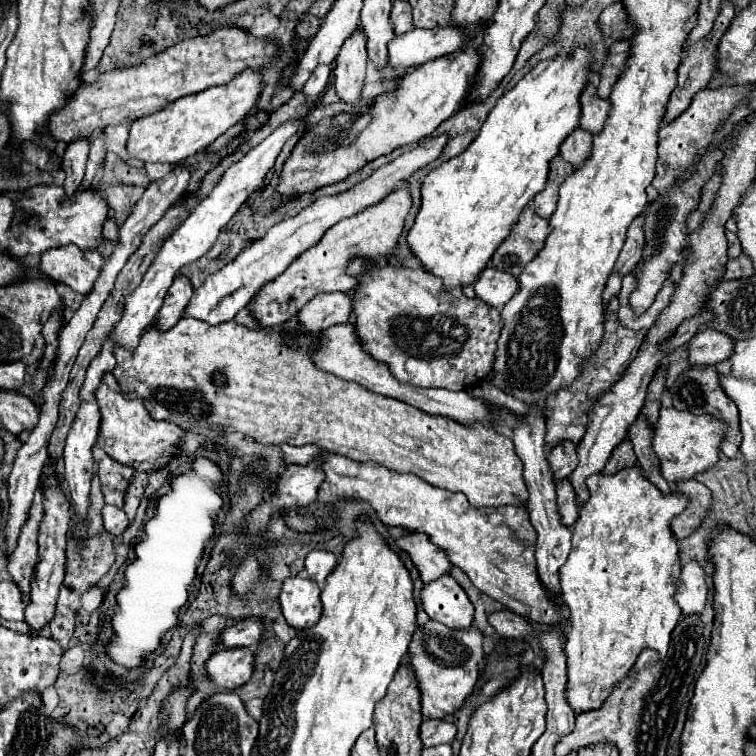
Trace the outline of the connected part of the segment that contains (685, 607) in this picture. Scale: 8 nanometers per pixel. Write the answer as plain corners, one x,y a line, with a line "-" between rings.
691,559
681,571
675,601
679,603
685,615
701,613
707,601
707,593
709,593
709,587
705,581
705,571
699,561

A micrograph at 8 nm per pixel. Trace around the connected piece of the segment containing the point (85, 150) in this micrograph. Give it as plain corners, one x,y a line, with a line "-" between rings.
79,137
79,139
71,141
71,145
67,145
67,149
65,149
61,165
63,165
65,173
67,173
63,189
69,195
69,199
73,199
73,193
81,185
81,179
85,175
87,155
89,155
89,141
85,137

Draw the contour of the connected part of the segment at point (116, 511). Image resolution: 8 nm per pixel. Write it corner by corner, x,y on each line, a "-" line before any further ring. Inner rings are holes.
105,505
103,507
103,525
111,535
121,537
123,531
127,529
127,525
129,525
129,517
127,517
127,513
123,509

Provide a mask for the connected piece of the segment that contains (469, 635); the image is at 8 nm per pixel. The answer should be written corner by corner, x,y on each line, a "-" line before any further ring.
429,621
427,625
417,627
413,633
409,653
409,661
417,673
417,683
421,689
423,715
433,717
423,721
421,741
425,747
451,743
455,739
455,725
443,719
449,719
453,713
457,713
465,699
475,691
479,679
479,663
485,659
483,633
477,627
455,631
437,621

